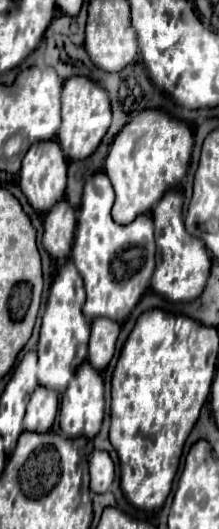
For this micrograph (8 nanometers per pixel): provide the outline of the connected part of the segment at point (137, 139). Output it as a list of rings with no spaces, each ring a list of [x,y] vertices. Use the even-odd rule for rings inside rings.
[[[160,109],[140,111],[130,123],[126,123],[110,145],[104,165],[116,191],[112,207],[114,221],[122,225],[134,221],[140,213],[148,213],[168,189],[176,187],[188,171],[192,147],[194,135],[190,127]]]

